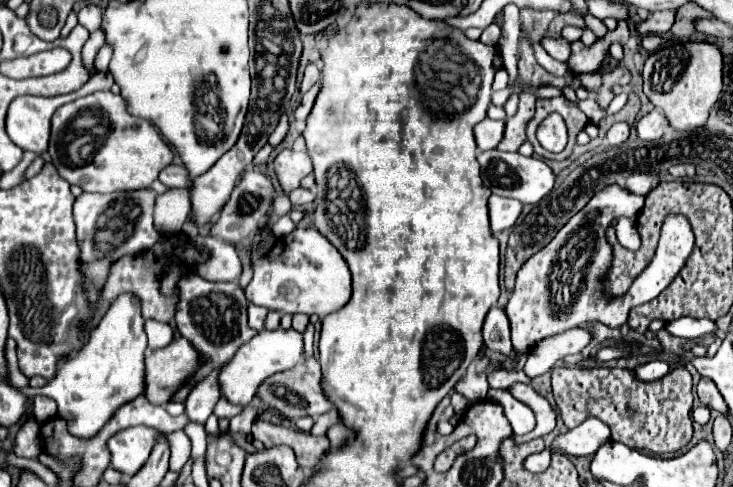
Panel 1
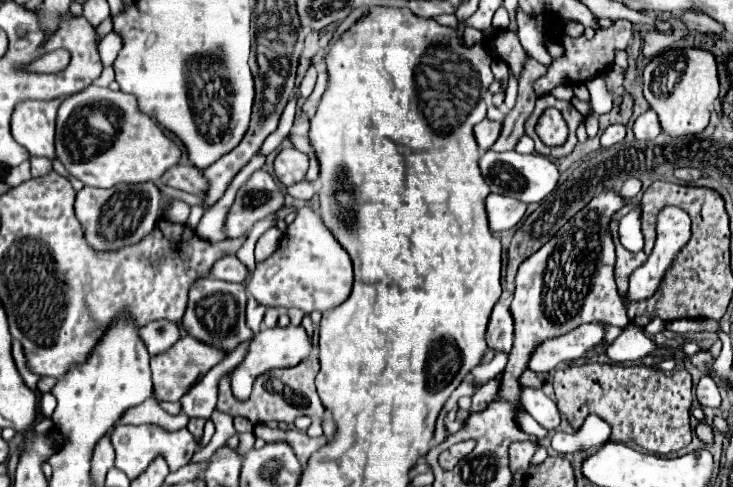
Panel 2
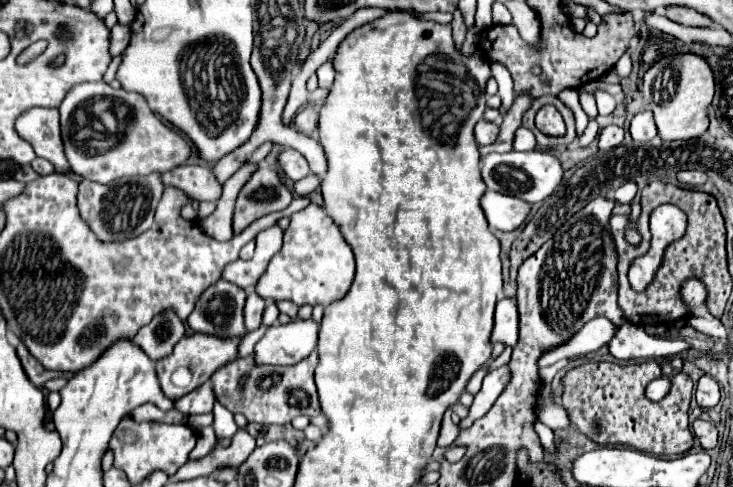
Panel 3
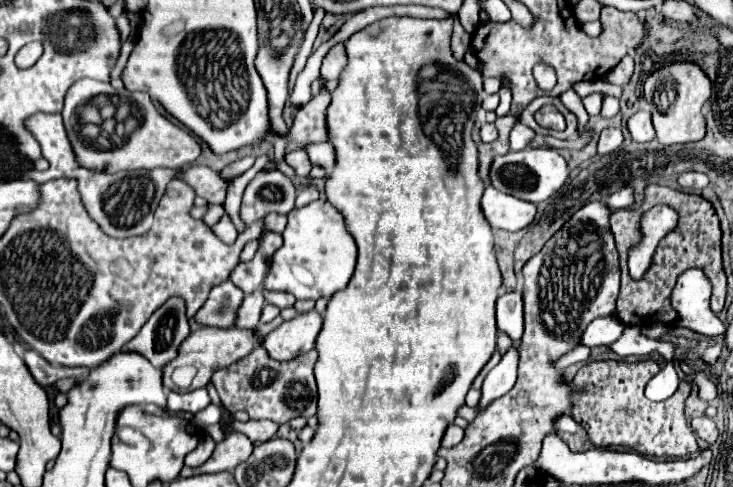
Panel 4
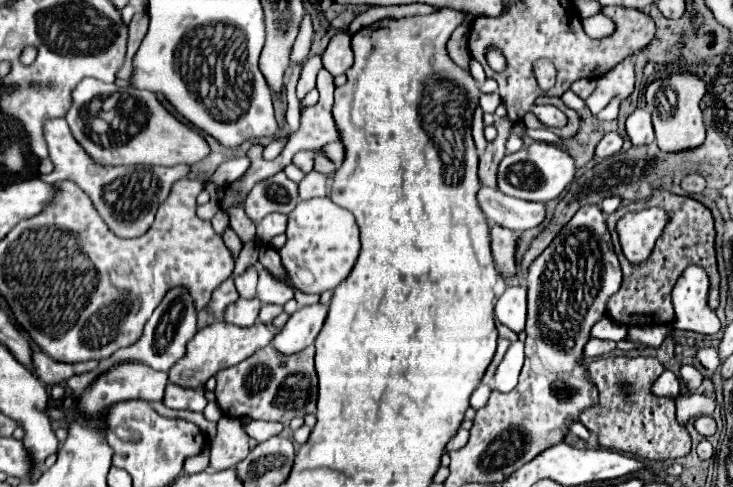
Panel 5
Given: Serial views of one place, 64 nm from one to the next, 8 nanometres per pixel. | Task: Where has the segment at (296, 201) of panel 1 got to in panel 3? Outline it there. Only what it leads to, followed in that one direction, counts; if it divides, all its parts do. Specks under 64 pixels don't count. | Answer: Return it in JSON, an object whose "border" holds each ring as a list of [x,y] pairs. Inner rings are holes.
{"border":[[[308,174],[306,178],[302,178],[300,182],[296,182],[296,184],[294,184],[294,192],[296,192],[298,196],[310,196],[318,186],[320,186],[318,176]]]}

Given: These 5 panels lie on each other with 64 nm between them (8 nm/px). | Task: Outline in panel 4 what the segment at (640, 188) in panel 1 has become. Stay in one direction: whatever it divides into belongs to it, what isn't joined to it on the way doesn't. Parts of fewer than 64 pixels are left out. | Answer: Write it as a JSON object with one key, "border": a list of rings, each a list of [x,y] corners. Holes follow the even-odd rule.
{"border":[[[623,186],[618,192],[614,192],[614,194],[606,200],[606,204],[608,204],[612,210],[614,210],[614,208],[632,208],[632,204],[634,204],[632,188]]]}

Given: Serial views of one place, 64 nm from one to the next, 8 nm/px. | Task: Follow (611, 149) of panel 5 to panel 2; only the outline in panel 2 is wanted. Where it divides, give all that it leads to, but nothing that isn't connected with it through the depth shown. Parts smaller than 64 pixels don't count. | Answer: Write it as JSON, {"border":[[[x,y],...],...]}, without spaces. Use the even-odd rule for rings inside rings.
{"border":[[[612,124],[612,126],[608,126],[608,128],[604,130],[604,134],[602,134],[602,138],[600,138],[600,144],[602,144],[604,148],[610,148],[610,146],[622,142],[624,136],[626,136],[626,126],[624,126],[624,124]]]}

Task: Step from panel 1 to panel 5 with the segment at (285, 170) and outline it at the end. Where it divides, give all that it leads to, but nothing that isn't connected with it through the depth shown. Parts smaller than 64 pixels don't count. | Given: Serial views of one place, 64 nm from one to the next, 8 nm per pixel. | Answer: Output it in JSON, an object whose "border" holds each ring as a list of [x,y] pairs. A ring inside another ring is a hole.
{"border":[[[308,150],[308,152],[298,152],[294,158],[292,158],[292,164],[298,166],[304,174],[312,172],[312,164],[314,164],[314,152]]]}

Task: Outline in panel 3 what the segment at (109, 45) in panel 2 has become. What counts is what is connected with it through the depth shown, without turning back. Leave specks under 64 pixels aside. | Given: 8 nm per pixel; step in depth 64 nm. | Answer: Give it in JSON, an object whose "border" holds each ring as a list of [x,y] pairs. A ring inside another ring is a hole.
{"border":[[[116,24],[116,26],[110,30],[110,56],[116,58],[116,56],[128,46],[128,40],[130,40],[130,30],[128,30],[128,26]]]}

